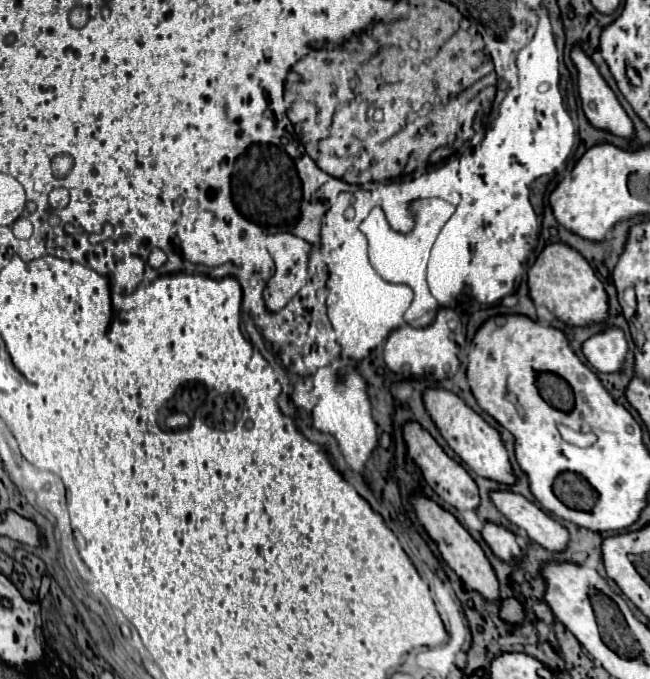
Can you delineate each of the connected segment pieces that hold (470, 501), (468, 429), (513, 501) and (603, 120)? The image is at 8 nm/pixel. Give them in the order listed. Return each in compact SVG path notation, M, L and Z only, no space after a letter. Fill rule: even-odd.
M406 422L402 428L402 436L404 442L408 446L408 454L410 458L416 462L416 466L420 468L424 480L430 484L430 488L450 506L454 506L456 510L474 510L480 502L478 496L478 488L476 482L472 480L472 476L464 470L462 464L458 464L456 460L452 460L442 448L440 444L432 438L432 434L428 430L424 430L418 422Z
M426 388L424 404L436 428L440 430L448 446L462 458L464 464L468 464L476 474L484 478L490 478L502 484L514 484L516 478L512 476L510 460L506 456L506 448L498 430L492 428L486 420L482 420L458 394L448 392L444 388Z
M492 490L490 500L512 524L524 528L536 544L552 552L566 548L568 530L528 498L512 490Z
M572 46L570 58L578 70L578 94L582 100L582 110L590 124L610 130L616 136L632 138L632 120L600 76L596 64L584 54L580 46Z

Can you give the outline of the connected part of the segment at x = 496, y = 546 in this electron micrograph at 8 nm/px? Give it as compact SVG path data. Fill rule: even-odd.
M484 522L482 526L482 538L484 542L490 546L490 550L504 562L510 560L518 560L522 556L520 546L516 544L516 536L500 526L500 524L492 524L492 522Z

